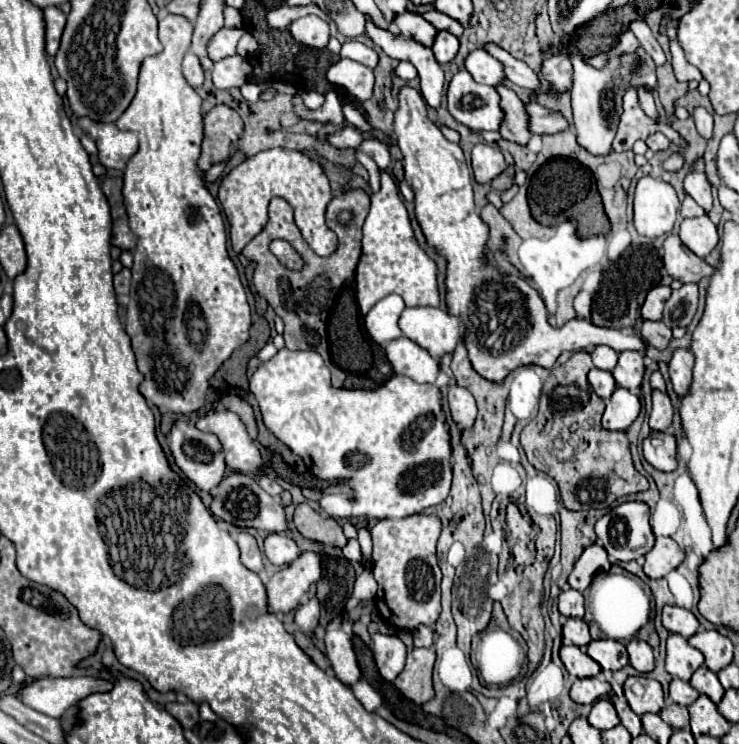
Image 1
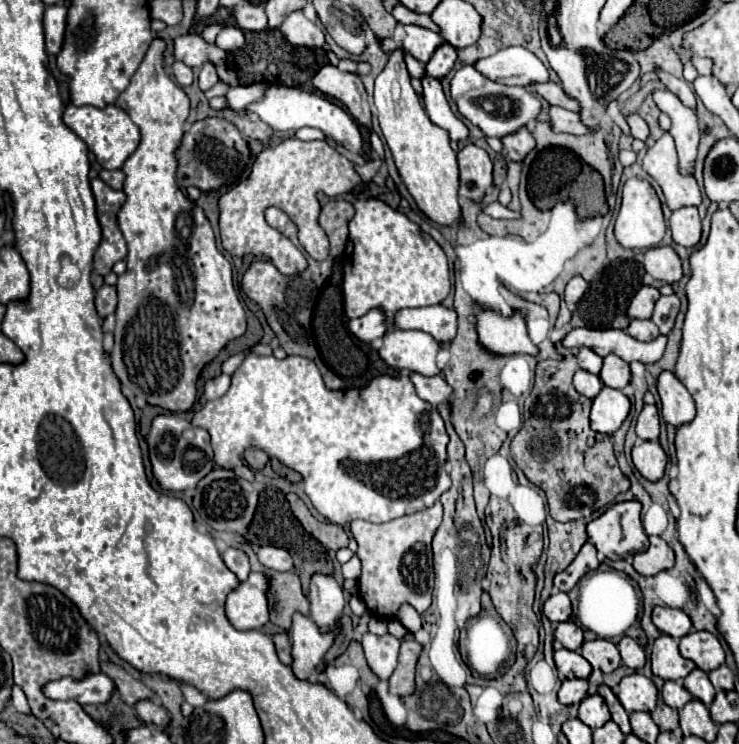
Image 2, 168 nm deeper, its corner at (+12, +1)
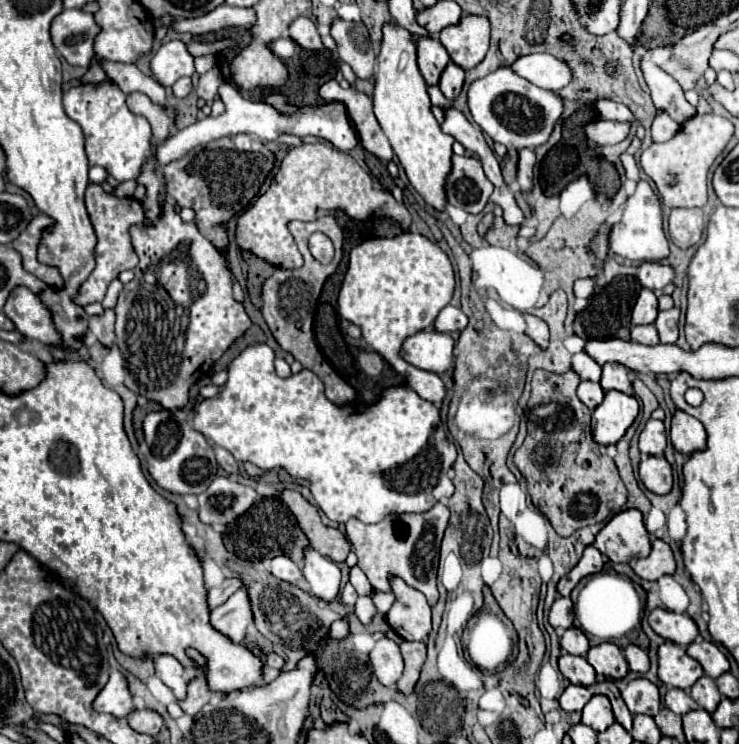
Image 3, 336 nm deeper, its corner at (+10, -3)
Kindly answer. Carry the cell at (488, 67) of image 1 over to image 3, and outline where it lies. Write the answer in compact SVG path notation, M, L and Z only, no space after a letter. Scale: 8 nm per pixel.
M528 54L520 56L514 64L510 64L518 76L526 78L538 88L558 92L570 82L570 70L564 62L556 60L550 54Z

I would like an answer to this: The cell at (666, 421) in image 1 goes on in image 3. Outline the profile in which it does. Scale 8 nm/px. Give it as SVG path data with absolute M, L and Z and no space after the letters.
M650 418L640 434L640 452L662 456L666 448L666 428L662 420Z

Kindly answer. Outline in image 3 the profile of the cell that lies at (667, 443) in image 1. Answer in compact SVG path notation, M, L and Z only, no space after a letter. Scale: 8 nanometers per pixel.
M644 454L640 460L640 480L654 494L668 494L672 488L672 468L664 456Z

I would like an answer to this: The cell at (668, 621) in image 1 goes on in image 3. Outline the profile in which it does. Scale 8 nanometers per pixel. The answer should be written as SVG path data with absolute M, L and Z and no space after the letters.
M656 608L650 612L648 622L656 634L680 646L688 646L698 636L698 626L688 614L676 614L664 608Z

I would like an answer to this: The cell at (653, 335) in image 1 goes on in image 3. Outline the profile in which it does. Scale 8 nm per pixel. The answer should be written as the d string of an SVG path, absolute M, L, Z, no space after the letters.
M646 324L646 326L632 326L630 336L632 336L634 342L646 344L646 346L654 346L654 344L658 344L658 332L656 332L656 326L654 326L654 324Z

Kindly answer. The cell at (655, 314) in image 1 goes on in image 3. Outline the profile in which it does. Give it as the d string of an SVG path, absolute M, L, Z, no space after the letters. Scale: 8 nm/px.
M644 288L632 310L632 324L652 324L658 314L658 298L652 290Z

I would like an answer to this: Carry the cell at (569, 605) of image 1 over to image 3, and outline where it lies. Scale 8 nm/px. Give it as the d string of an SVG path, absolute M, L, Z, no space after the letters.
M558 596L550 608L550 624L554 628L570 628L574 622L574 610L572 610L572 600Z

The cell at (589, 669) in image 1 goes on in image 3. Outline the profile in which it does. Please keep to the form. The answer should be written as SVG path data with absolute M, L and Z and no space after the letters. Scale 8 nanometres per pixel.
M560 656L560 672L572 682L580 686L592 686L596 682L596 672L594 668L582 658L582 656Z

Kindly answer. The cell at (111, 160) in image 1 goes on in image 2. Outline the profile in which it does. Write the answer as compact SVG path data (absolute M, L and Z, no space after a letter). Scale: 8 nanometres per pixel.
M68 104L64 108L64 124L72 128L94 152L98 164L106 170L116 170L122 168L126 158L138 148L140 144L140 130L138 126L130 120L130 116L118 108L116 104L108 104L106 108L94 108L94 106L74 106Z

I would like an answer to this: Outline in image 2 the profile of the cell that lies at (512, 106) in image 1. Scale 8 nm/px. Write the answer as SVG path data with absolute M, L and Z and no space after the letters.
M522 128L516 134L504 136L502 144L504 144L504 152L506 152L508 160L512 160L512 162L522 162L524 156L528 156L528 152L532 152L532 148L536 146L528 128Z

